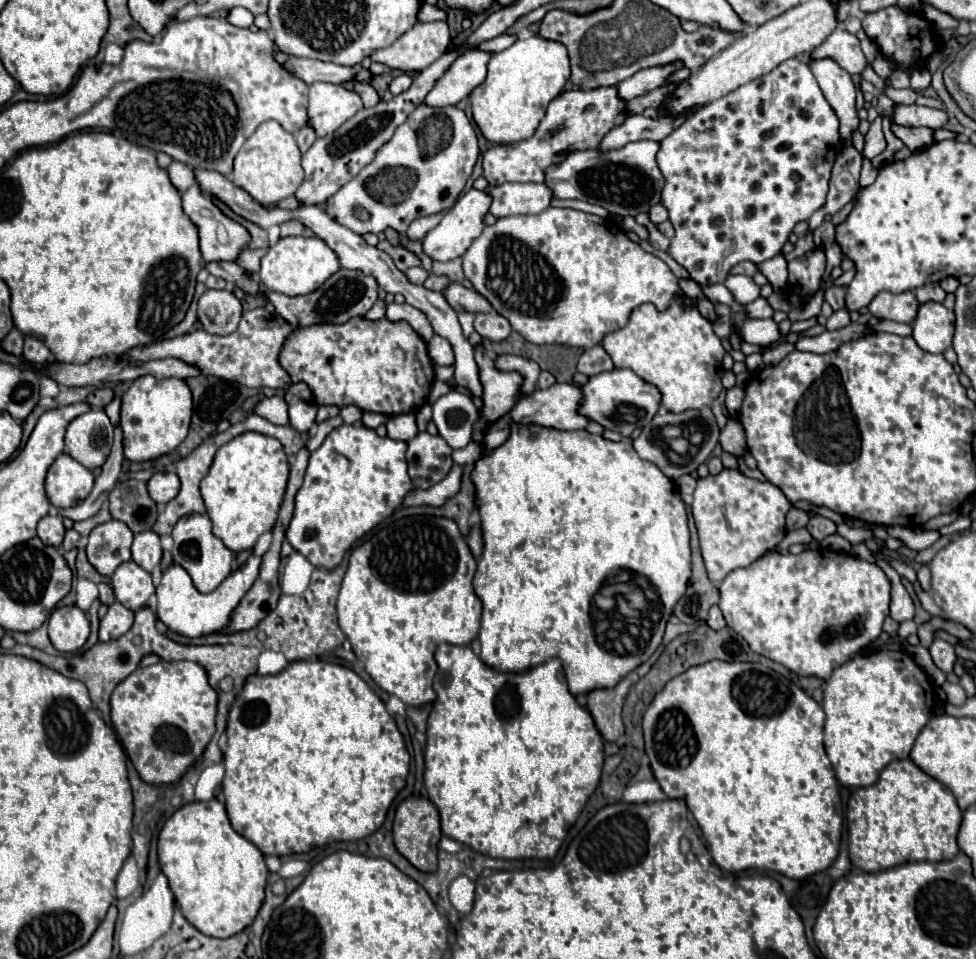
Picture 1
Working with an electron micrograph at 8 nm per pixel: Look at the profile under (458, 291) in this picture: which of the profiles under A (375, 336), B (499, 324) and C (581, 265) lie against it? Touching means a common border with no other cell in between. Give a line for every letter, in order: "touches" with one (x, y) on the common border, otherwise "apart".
A: apart
B: touches (484, 312)
C: touches (484, 298)

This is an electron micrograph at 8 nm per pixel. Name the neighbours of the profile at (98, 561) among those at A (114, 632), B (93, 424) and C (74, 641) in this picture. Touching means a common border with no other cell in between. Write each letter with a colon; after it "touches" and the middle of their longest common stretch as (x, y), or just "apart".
A: apart
B: apart
C: apart

